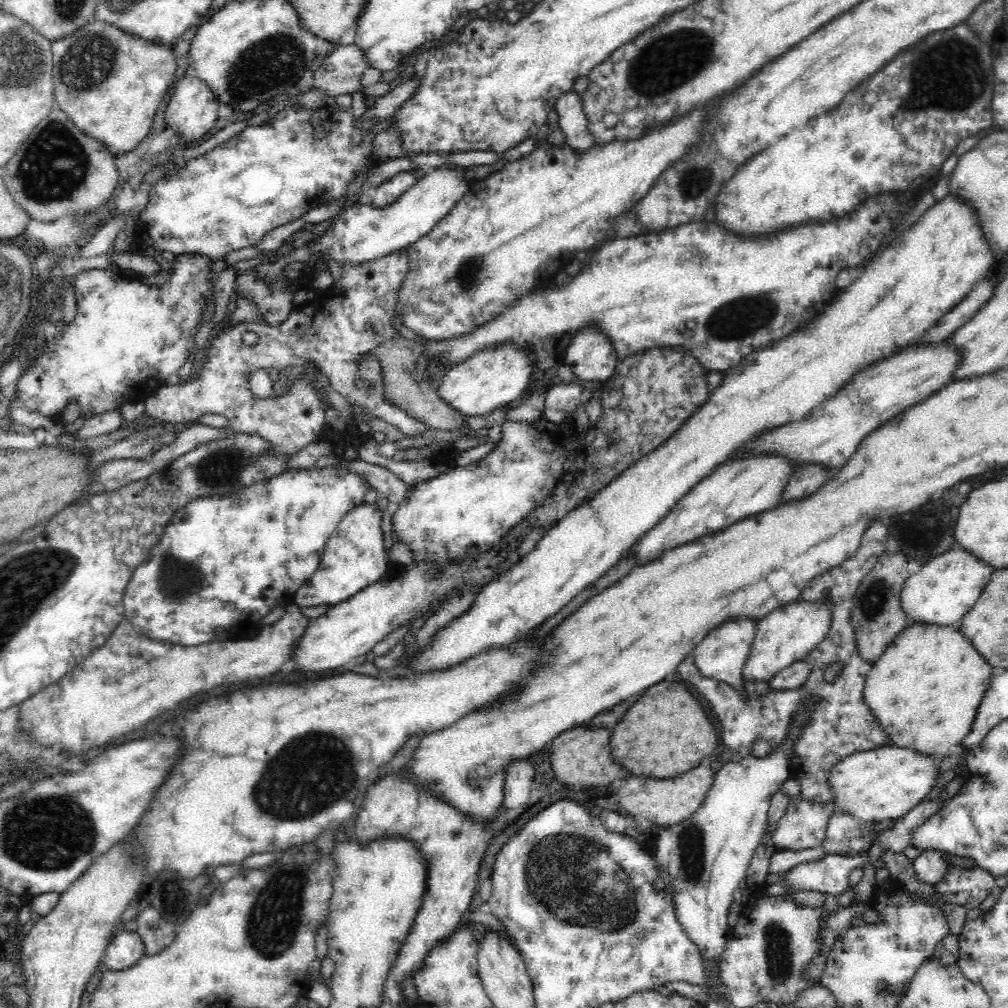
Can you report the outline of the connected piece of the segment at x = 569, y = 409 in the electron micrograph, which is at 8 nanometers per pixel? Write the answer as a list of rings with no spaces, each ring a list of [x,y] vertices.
[[[560,383],[544,392],[543,418],[554,424],[569,420],[577,406],[584,404],[588,398],[595,396],[579,383]]]

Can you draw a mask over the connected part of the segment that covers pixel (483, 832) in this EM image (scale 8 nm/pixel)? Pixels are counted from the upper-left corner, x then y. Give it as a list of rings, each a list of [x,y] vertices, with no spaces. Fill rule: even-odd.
[[[391,773],[390,777],[376,776],[374,784],[368,787],[354,818],[357,841],[366,845],[374,838],[385,838],[390,834],[409,838],[420,847],[427,869],[427,888],[420,910],[384,984],[383,993],[389,1002],[397,1004],[402,1000],[400,982],[412,978],[412,974],[420,970],[430,950],[444,942],[461,924],[460,918],[472,909],[480,865],[487,849],[492,839],[500,836],[510,824],[505,814],[506,809],[490,824],[472,821],[441,798],[433,796],[426,787],[414,785],[402,773]]]

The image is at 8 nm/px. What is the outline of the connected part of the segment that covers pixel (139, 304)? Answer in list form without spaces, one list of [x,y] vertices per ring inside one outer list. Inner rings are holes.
[[[176,254],[174,260],[172,260],[173,266],[170,270],[162,270],[160,273],[153,276],[142,276],[136,274],[132,270],[121,271],[122,273],[130,273],[132,276],[124,276],[124,278],[118,278],[119,270],[116,272],[105,270],[85,270],[80,271],[76,278],[76,304],[78,311],[76,312],[76,320],[64,330],[62,338],[54,344],[54,346],[48,346],[46,348],[46,354],[40,354],[36,360],[32,360],[32,364],[26,368],[26,372],[22,374],[20,382],[18,382],[18,400],[22,400],[22,404],[30,404],[34,406],[40,414],[43,414],[46,418],[52,418],[52,420],[61,419],[61,413],[66,404],[70,400],[76,400],[80,402],[80,410],[82,414],[86,412],[92,412],[92,414],[99,415],[100,412],[108,412],[120,406],[123,402],[130,402],[130,400],[138,400],[140,394],[144,396],[152,396],[162,386],[166,386],[169,376],[177,374],[179,370],[187,363],[191,355],[194,355],[193,348],[195,346],[195,336],[198,334],[198,330],[202,325],[202,317],[204,316],[207,305],[211,302],[215,307],[215,301],[213,296],[214,290],[214,274],[211,269],[212,260],[202,254]]]

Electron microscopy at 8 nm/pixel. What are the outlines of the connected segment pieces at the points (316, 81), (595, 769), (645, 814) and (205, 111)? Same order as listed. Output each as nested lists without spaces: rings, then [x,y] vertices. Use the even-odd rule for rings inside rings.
[[[351,40],[334,45],[333,50],[319,61],[313,71],[312,86],[325,90],[330,96],[341,94],[354,94],[354,92],[365,92],[366,87],[361,83],[364,70],[370,68],[369,62],[365,60],[365,52],[362,52]]]
[[[585,724],[560,733],[547,746],[552,770],[556,780],[570,788],[590,788],[590,786],[606,786],[616,778],[624,778],[624,768],[616,766],[612,758],[608,758],[608,734],[606,728],[588,729]]]
[[[698,766],[674,780],[630,776],[628,780],[622,780],[622,786],[618,788],[618,800],[635,825],[646,822],[648,818],[648,823],[652,825],[672,826],[682,822],[700,808],[700,802],[704,802],[704,794],[708,794],[712,782],[714,772],[704,766]]]
[[[189,72],[180,82],[177,82],[173,90],[173,96],[166,108],[166,124],[176,130],[186,140],[186,144],[190,144],[190,140],[196,140],[202,134],[206,135],[206,132],[212,131],[218,119],[220,105],[221,103],[217,101],[217,97],[209,90],[207,84]]]

